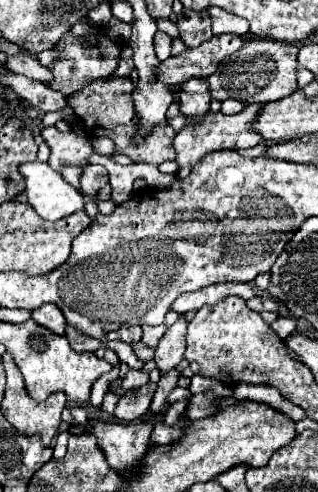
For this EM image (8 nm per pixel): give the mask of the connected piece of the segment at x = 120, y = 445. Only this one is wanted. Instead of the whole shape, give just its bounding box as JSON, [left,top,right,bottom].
[70,401,170,473]

